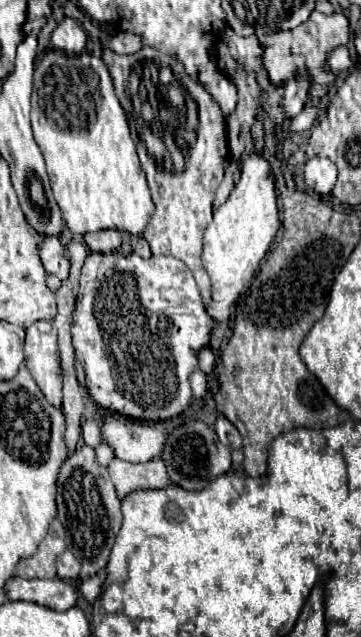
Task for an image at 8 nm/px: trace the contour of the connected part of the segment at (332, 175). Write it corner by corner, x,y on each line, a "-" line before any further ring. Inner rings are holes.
309,158
305,164
305,182
313,192
321,196
331,194
337,182
337,166
329,158

